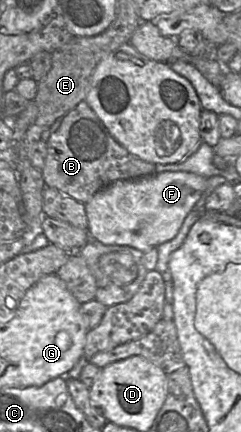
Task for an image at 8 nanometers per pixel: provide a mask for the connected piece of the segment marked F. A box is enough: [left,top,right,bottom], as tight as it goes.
[85,171,206,253]

